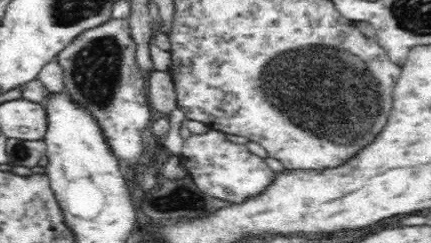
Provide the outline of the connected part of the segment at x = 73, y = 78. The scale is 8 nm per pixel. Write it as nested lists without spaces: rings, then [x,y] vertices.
[[[112,18],[77,35],[53,58],[63,71],[63,92],[93,116],[120,166],[129,168],[143,158],[142,132],[151,120],[146,75],[137,64],[136,50],[128,19]]]

